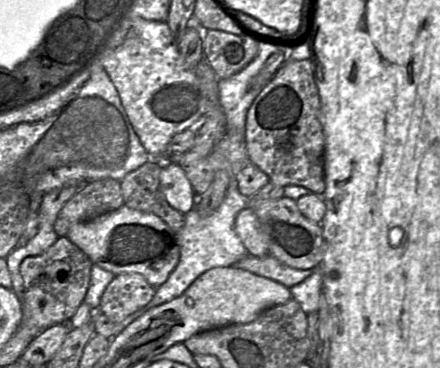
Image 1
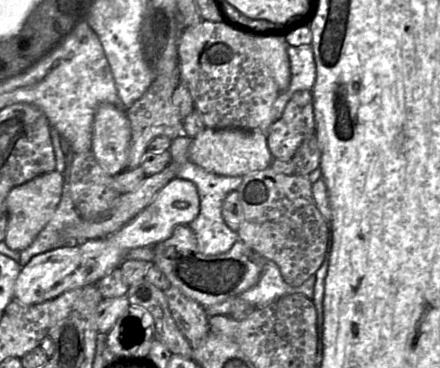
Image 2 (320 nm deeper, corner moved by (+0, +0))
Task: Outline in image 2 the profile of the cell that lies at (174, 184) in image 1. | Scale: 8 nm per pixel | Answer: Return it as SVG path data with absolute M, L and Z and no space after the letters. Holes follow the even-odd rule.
M174 178L155 195L143 211L114 234L34 256L21 268L14 285L14 299L26 305L36 305L54 299L68 290L95 285L120 266L127 250L154 246L168 239L177 225L189 225L197 217L199 210L200 201L195 184L189 180Z

